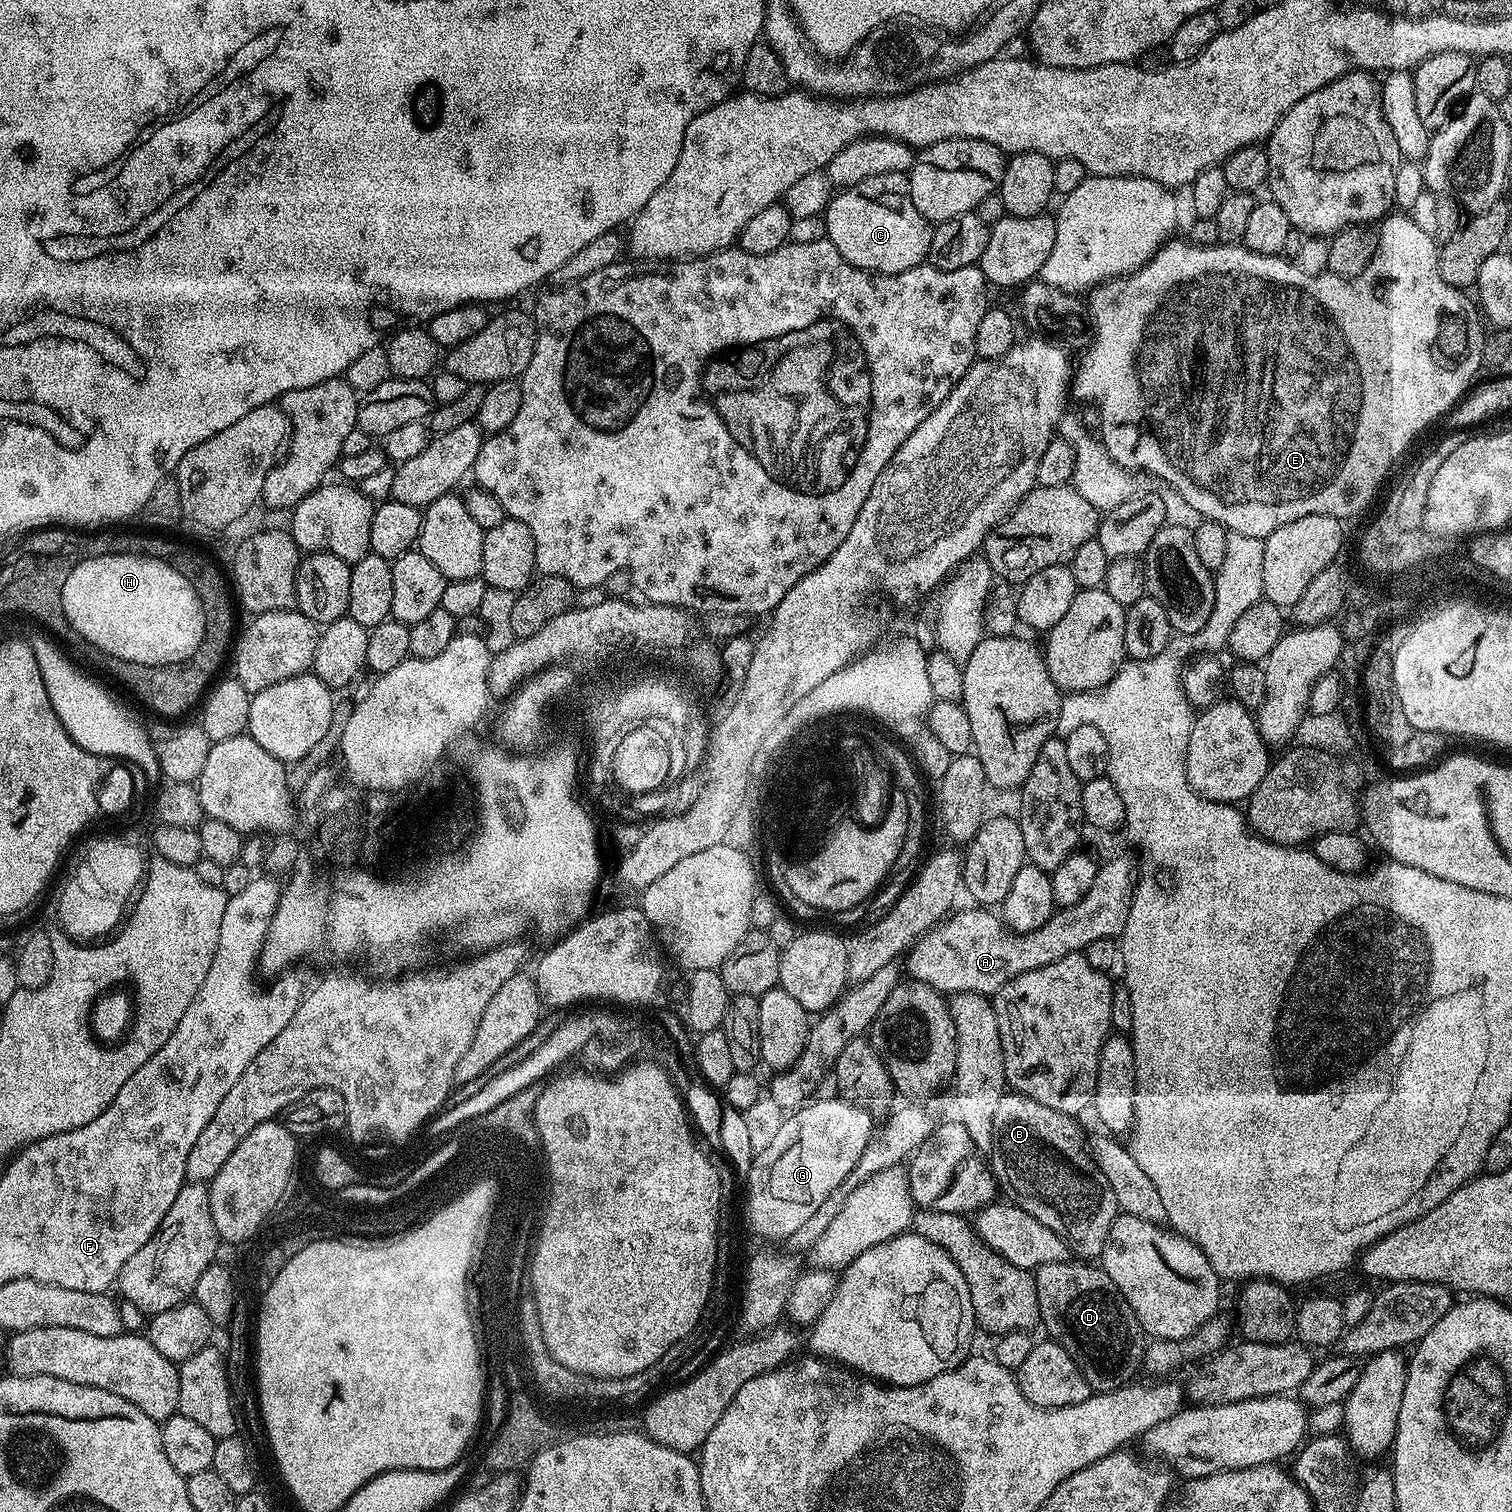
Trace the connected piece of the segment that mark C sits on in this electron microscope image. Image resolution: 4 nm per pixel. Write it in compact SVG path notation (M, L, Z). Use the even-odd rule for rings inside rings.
M887 172L866 178L837 191L822 214L827 240L856 268L873 274L898 274L917 268L928 259L933 225L922 214L908 193L903 172Z

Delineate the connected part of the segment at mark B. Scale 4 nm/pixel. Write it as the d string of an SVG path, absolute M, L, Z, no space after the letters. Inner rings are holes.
M1005 1091L1004 1097L1000 1099L998 1106L994 1110L994 1134L992 1135L992 1147L990 1149L990 1167L992 1175L996 1177L997 1185L1003 1191L1005 1188L1013 1196L1009 1197L1015 1201L1018 1207L1026 1210L1026 1214L1038 1218L1038 1222L1042 1222L1042 1226L1050 1226L1050 1230L1054 1230L1054 1234L1058 1234L1062 1239L1068 1241L1073 1249L1080 1248L1081 1254L1084 1255L1081 1257L1096 1258L1104 1249L1104 1243L1110 1234L1110 1226L1116 1220L1118 1209L1114 1190L1110 1190L1110 1182L1106 1178L1106 1174L1102 1174L1102 1170L1096 1165L1096 1159L1090 1151L1089 1137L1087 1135L1084 1137L1084 1128L1079 1124L1080 1122L1077 1117L1067 1116L1058 1110L1050 1110L1050 1106L1042 1106L1042 1102L1038 1102L1029 1096L1023 1096L1020 1092Z

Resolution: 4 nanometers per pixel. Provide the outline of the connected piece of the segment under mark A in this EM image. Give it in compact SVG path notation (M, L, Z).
M1116 856L1113 860L1108 860L1105 864L1101 863L1096 870L1096 877L1094 878L1094 883L1090 886L1090 890L1086 890L1086 894L1082 897L1078 903L1069 904L1067 906L1061 907L1059 910L1053 911L1051 918L1042 925L1038 930L1033 932L1025 932L1023 934L1017 934L1012 931L1012 929L1005 927L1001 917L996 916L995 911L989 910L984 906L971 906L965 912L959 912L959 910L953 911L951 915L947 917L946 922L941 922L932 928L931 931L925 936L921 936L919 940L916 941L915 945L907 949L906 957L908 956L908 968L906 964L906 972L910 975L909 977L915 978L919 983L935 988L937 992L941 994L951 994L954 992L982 992L985 994L995 994L998 989L1003 986L1006 982L1010 982L1018 974L1026 974L1030 970L1038 970L1042 966L1050 966L1050 962L1058 962L1058 958L1066 958L1070 955L1071 952L1083 953L1085 948L1090 946L1090 942L1095 940L1111 940L1113 938L1119 937L1120 933L1124 931L1126 926L1126 918L1130 914L1130 906L1132 905L1132 895L1136 889L1136 882L1138 879L1137 876L1138 868L1134 863L1133 857L1132 860L1128 856Z

